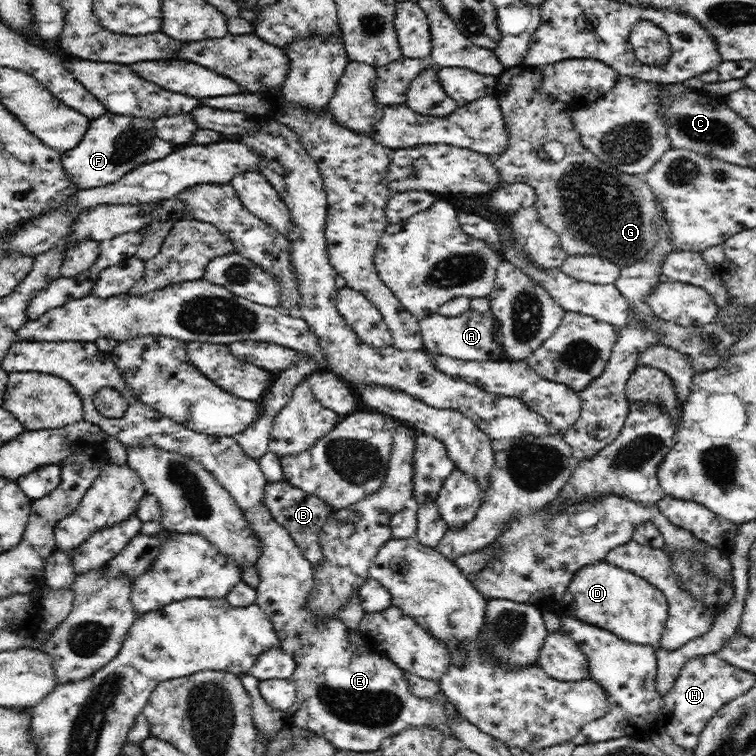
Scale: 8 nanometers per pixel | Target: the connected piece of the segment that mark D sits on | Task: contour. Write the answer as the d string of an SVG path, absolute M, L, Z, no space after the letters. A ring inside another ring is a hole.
M606 560L598 564L589 564L573 576L573 582L569 584L564 598L567 599L566 612L574 618L610 631L627 642L652 645L655 650L661 648L659 642L668 618L666 595L641 576L613 566Z

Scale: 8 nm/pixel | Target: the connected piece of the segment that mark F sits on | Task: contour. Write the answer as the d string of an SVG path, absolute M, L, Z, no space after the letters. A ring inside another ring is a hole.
M106 112L100 118L90 121L90 126L77 147L61 153L61 163L80 189L96 188L120 180L143 164L163 159L174 149L176 146L173 141L157 135L154 120L122 112Z

